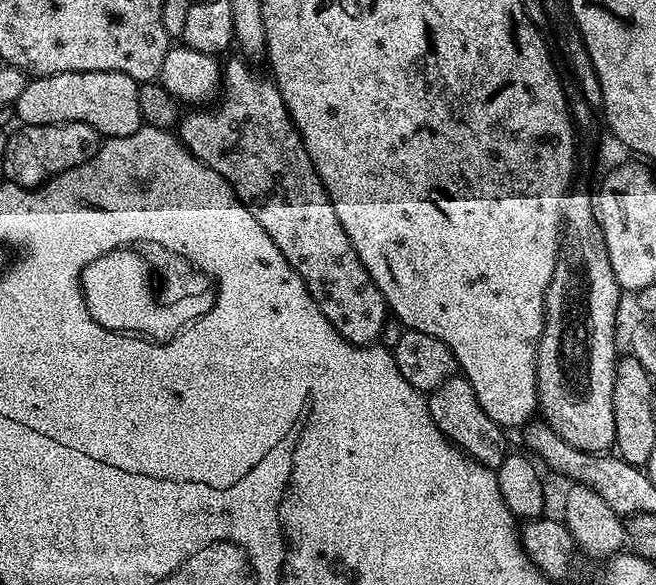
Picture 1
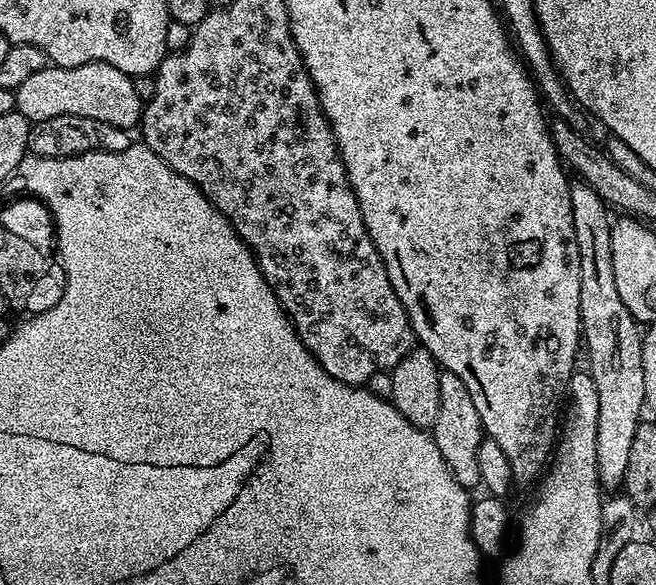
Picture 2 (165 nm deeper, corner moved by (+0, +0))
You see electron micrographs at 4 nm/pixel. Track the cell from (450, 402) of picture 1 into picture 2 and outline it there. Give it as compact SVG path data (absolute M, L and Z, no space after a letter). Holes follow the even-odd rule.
M446 371L440 373L438 418L430 429L430 435L438 446L438 451L442 453L442 458L446 462L450 474L454 474L458 483L469 490L479 489L481 483L478 450L486 439L486 433L482 426L482 418L470 398L470 390L466 390L466 385L462 382L462 378L458 378L458 374Z

